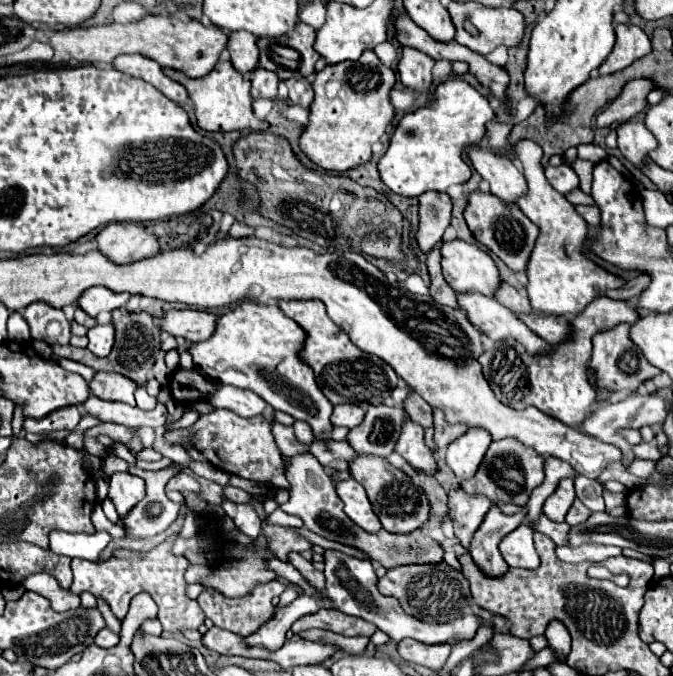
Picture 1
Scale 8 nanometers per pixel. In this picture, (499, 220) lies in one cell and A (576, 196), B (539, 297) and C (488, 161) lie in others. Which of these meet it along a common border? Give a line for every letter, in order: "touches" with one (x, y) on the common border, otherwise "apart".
A: apart
B: touches (535, 238)
C: touches (500, 198)

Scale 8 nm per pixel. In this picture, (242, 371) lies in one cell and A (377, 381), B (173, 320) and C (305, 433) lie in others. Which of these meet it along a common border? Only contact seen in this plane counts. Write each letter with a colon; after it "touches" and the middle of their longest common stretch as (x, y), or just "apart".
A: touches (301, 350)
B: touches (210, 335)
C: touches (309, 425)

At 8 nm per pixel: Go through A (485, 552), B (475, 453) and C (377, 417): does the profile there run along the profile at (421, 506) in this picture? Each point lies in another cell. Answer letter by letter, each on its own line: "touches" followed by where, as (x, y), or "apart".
A: apart
B: apart
C: touches (372, 454)

